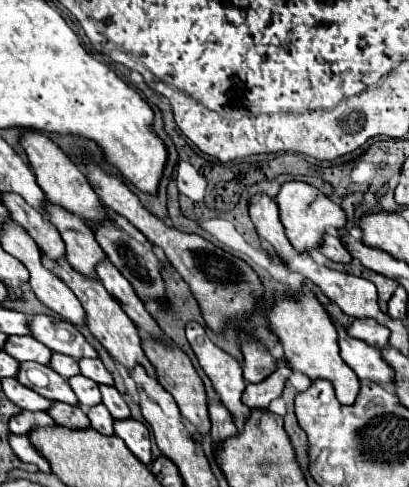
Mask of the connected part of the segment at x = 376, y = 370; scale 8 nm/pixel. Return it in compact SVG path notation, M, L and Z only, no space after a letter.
M333 324L339 334L341 358L357 374L357 378L361 382L375 382L381 386L393 384L393 368L383 360L381 352L377 348L371 348L369 344L363 344L361 340L351 338L341 324Z

